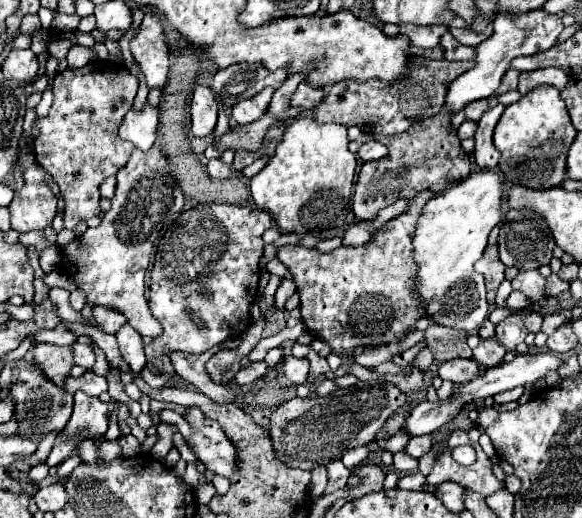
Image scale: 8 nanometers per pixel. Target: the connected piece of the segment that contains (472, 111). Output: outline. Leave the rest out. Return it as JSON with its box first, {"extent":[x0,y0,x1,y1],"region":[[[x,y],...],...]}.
{"extent":[465,97,497,121],"region":[[[489,97],[489,99],[481,99],[481,101],[475,101],[475,103],[469,103],[469,105],[465,107],[465,117],[471,119],[471,121],[479,121],[481,115],[483,115],[487,109],[495,107],[495,105],[497,105],[497,97]]]}

